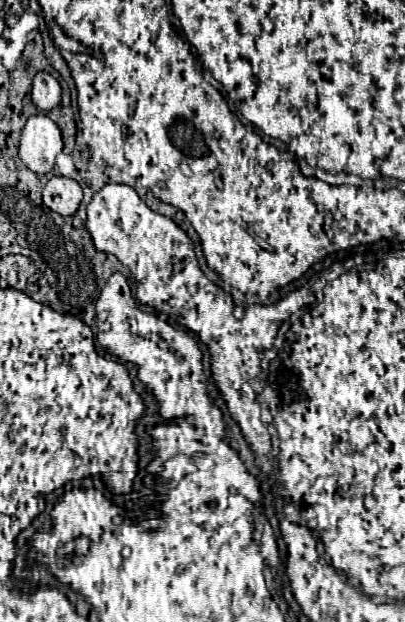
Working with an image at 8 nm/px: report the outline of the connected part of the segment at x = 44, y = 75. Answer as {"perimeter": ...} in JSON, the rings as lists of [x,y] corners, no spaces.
{"perimeter":[[[39,72],[33,78],[31,98],[33,98],[33,104],[41,112],[49,112],[51,108],[55,108],[61,102],[61,86],[59,86],[57,78],[51,76],[49,72]]]}

